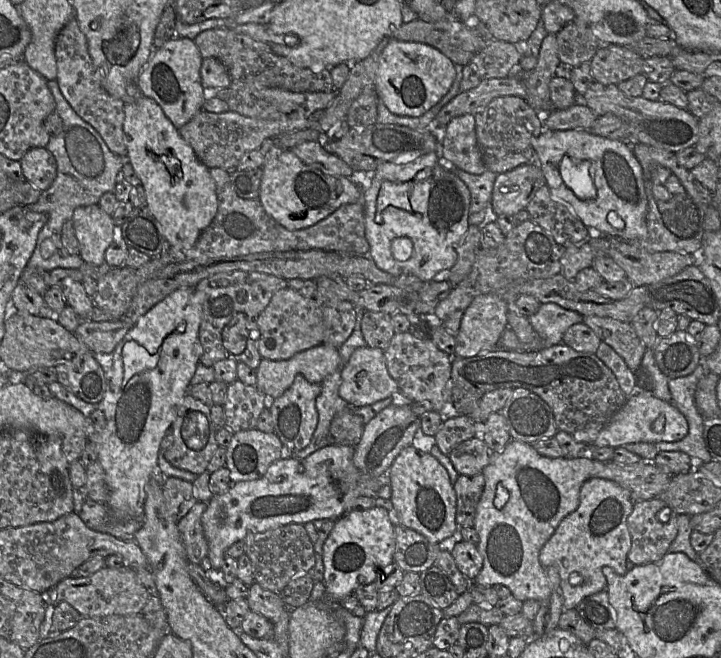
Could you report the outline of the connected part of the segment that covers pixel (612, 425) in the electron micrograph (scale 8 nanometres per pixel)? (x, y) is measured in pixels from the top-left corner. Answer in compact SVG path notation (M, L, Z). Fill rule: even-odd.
M639 389L628 397L625 404L600 431L593 444L615 448L638 442L676 442L682 440L687 433L687 419L672 402L655 397L649 389Z

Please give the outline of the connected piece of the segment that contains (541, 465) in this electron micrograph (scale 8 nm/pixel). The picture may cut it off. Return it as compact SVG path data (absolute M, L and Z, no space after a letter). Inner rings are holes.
M511 439L502 452L491 453L489 463L482 471L485 487L477 505L473 526L479 537L476 546L483 558L483 567L473 583L490 587L504 585L521 602L530 599L542 602L553 592L560 591L558 568L544 567L539 560L540 551L561 521L577 509L582 485L588 479L596 477L604 469L604 463L589 456L545 457L531 444L514 439Z

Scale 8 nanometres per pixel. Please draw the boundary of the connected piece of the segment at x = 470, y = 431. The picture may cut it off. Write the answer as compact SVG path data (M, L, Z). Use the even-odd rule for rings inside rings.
M460 414L444 419L434 438L442 453L448 456L460 443L474 436L474 420L468 415Z

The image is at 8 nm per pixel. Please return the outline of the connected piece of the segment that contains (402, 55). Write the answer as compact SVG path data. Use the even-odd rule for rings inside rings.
M390 38L379 59L375 90L388 110L398 116L418 117L435 106L450 90L455 64L438 49L423 43Z

